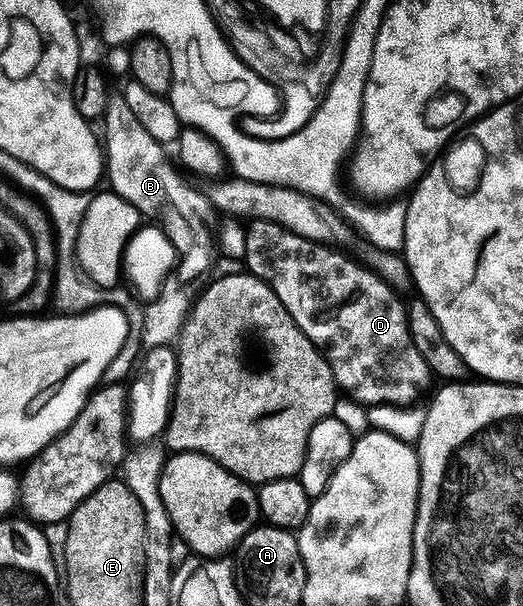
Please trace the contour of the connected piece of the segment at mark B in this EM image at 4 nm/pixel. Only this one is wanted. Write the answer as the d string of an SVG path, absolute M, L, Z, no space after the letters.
M110 91L102 123L106 134L102 145L109 187L136 207L141 217L163 229L178 255L175 278L177 276L182 282L190 282L200 277L207 270L214 251L212 232L206 224L210 207L205 193L191 188L170 166L164 158L163 145L156 142L137 121L121 91Z

